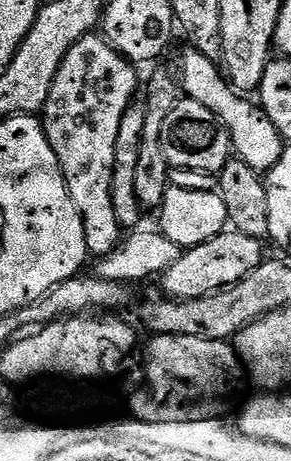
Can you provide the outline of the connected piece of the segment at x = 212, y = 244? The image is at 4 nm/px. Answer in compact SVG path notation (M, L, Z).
M228 228L191 249L185 249L180 259L169 268L162 276L164 282L163 293L174 299L181 298L205 298L208 294L217 294L228 286L236 286L238 280L242 280L258 264L262 264L266 257L265 243L258 238Z

